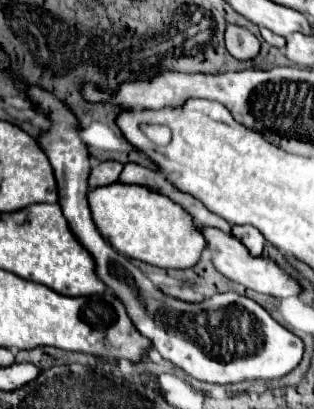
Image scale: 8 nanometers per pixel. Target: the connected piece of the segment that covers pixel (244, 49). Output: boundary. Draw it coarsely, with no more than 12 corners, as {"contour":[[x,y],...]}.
{"contour":[[226,28],[226,48],[238,60],[252,60],[260,42],[246,28]]}

